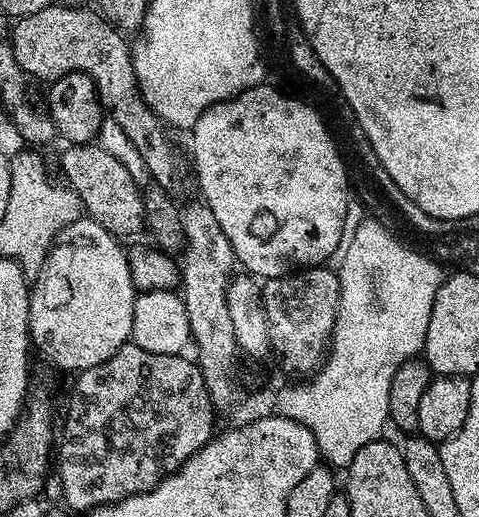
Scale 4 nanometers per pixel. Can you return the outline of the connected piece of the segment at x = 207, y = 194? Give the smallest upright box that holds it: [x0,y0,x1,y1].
[192,83,351,278]

